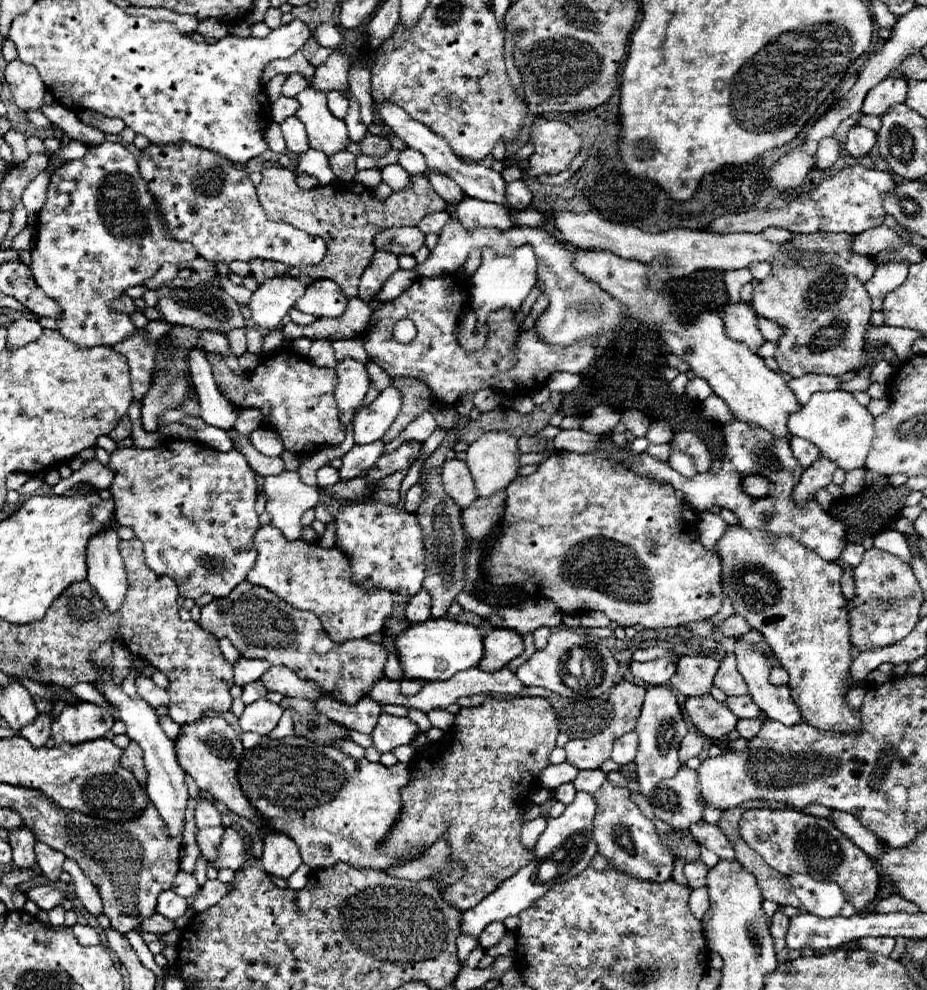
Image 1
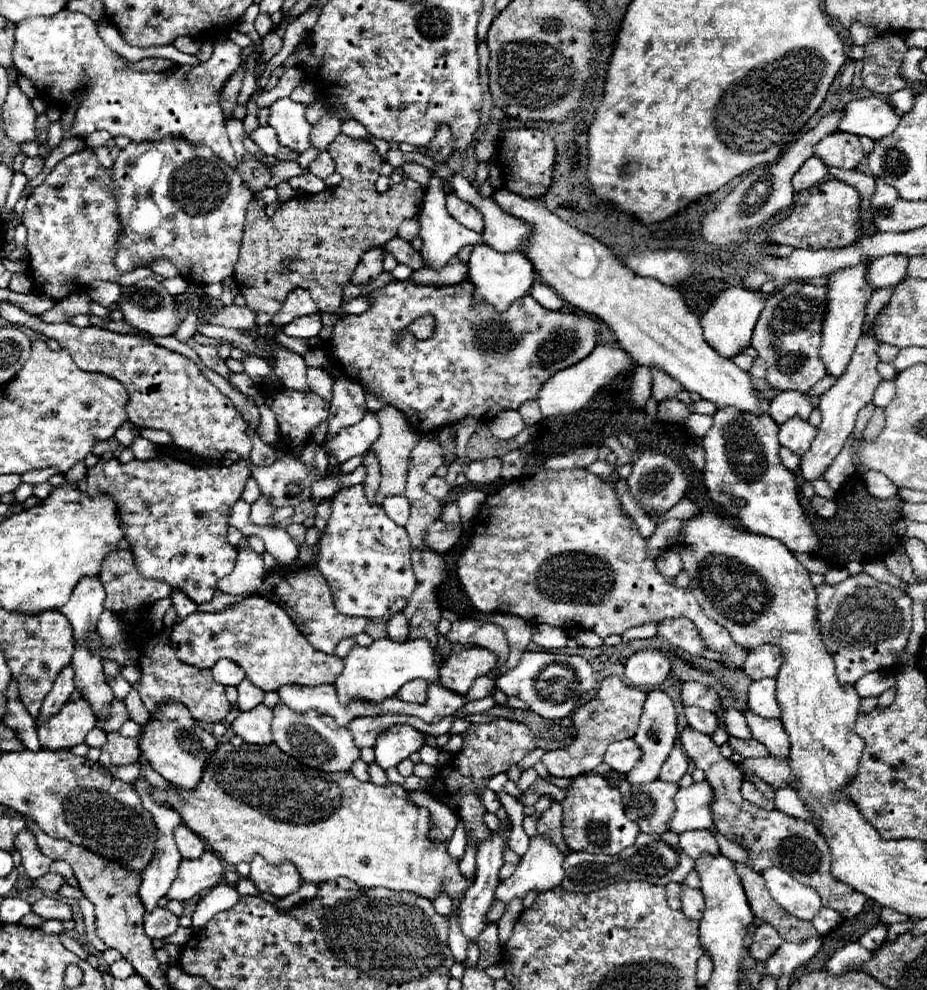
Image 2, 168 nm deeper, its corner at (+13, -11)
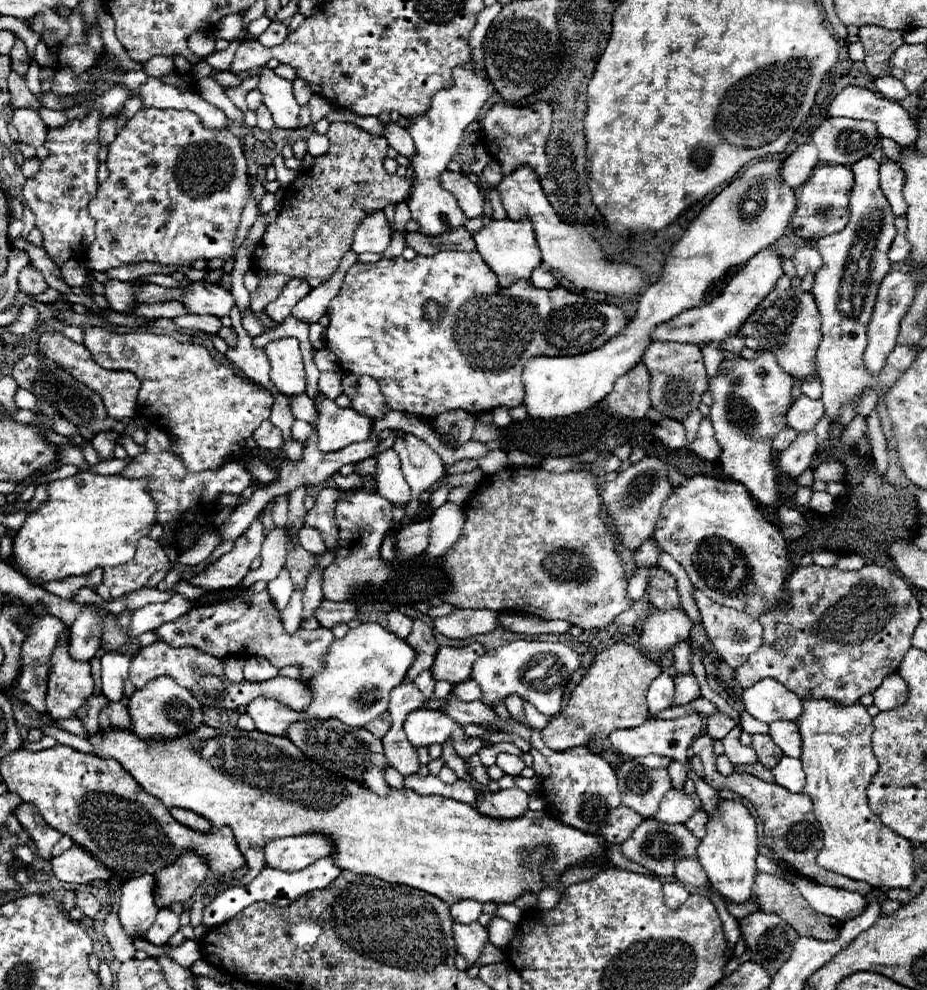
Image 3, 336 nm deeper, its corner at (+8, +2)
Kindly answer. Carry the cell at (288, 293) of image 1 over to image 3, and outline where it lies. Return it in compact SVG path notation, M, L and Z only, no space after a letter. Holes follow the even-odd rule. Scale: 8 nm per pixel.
M191 282L189 294L181 298L181 302L193 314L211 314L217 318L229 316L235 300L229 290L221 288L219 284L205 284L205 282Z

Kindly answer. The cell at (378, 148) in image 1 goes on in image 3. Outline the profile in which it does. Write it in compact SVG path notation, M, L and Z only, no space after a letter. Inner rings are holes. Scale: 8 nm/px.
M335 122L329 126L327 138L331 144L329 154L315 158L311 176L307 176L307 172L303 172L297 182L293 182L291 186L285 188L281 212L277 214L277 218L273 218L267 224L265 234L253 252L251 270L261 280L259 288L255 292L251 292L251 310L253 312L261 312L267 304L271 304L281 294L283 286L295 276L301 276L303 280L307 280L311 284L311 288L325 284L331 278L331 274L339 268L341 258L351 250L353 234L355 234L359 222L377 210L385 210L389 204L397 206L399 202L405 202L411 194L411 188L413 188L411 178L399 176L399 174L387 174L383 170L383 160L387 158L387 148L389 148L389 144L383 136L365 132L359 126L349 124L349 122Z

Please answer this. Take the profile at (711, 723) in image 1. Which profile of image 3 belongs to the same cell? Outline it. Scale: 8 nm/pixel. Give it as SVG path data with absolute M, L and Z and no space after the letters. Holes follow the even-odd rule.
M701 734L693 744L691 744L695 756L699 756L703 760L703 766L705 766L705 776L703 780L717 788L717 790L733 790L737 792L739 796L747 798L751 804L755 804L755 810L759 814L759 818L763 820L765 824L765 832L763 832L763 840L765 844L781 858L785 860L791 870L795 870L797 874L801 876L807 876L819 884L825 884L825 886L833 886L833 888L843 888L843 890L851 890L851 892L859 892L863 896L867 896L871 892L871 886L865 884L865 882L859 882L859 880L851 880L847 876L841 876L841 874L835 874L835 872L829 872L821 866L817 866L817 852L821 850L823 846L823 832L819 830L819 822L815 820L813 816L813 810L811 810L811 802L809 802L809 796L807 794L793 794L789 790L785 790L783 786L779 784L767 784L751 774L745 774L745 772L733 772L729 776L723 776L719 774L719 770L715 768L715 752L713 752L713 738L709 734Z

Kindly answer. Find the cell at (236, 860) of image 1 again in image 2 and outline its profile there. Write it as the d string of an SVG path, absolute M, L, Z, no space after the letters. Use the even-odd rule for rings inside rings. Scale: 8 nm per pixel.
M204 851L198 859L182 859L178 875L166 897L170 901L192 901L198 893L202 893L202 889L216 887L222 875L224 867L214 851Z

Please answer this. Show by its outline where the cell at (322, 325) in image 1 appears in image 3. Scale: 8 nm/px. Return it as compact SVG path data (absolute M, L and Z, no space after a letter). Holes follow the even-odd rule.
M399 232L399 234L395 234L395 238L391 240L391 244L389 244L389 248L383 252L383 256L385 256L385 258L397 258L397 256L401 256L403 248L405 248L405 240L403 240L403 232Z

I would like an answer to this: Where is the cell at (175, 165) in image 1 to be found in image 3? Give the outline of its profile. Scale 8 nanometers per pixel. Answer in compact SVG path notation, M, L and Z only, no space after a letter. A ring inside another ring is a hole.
M139 110L127 124L125 128L117 134L115 142L109 146L109 156L107 156L107 166L109 166L109 178L99 184L97 196L93 202L89 202L89 212L95 218L95 242L87 254L87 266L91 270L111 270L123 264L131 262L159 262L159 264L183 264L189 266L193 260L213 260L213 258L223 258L229 260L233 256L233 240L241 222L241 212L251 196L251 184L249 184L249 172L247 172L247 160L243 156L241 142L229 132L229 130L205 130L197 118L197 114L189 110Z

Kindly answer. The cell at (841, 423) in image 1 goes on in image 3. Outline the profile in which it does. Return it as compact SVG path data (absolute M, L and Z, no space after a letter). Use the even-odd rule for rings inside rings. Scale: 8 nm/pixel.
M815 430L799 432L795 442L791 442L791 446L779 454L779 468L787 472L791 478L797 478L811 464L811 458L815 453Z

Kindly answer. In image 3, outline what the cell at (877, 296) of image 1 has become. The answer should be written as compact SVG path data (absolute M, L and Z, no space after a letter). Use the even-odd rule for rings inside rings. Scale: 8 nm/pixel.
M895 218L895 226L897 226L897 236L895 236L895 240L891 244L891 250L889 250L891 264L907 262L907 258L911 256L911 242L907 240L907 220Z

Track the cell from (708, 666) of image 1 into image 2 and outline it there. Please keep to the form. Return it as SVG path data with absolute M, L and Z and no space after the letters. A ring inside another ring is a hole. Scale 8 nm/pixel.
M686 707L684 709L684 715L688 719L688 725L696 731L702 731L706 735L712 735L716 729L718 729L718 721L716 721L716 715L714 713L708 713L700 707Z

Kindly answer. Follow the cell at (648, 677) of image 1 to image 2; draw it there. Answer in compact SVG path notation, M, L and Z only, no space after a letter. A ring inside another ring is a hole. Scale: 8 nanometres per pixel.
M640 649L626 661L626 679L634 687L654 687L670 673L670 657L662 649Z

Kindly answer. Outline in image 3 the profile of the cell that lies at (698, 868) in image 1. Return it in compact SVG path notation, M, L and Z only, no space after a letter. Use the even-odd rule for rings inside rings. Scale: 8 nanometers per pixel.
M669 882L663 886L663 894L665 894L665 902L671 906L671 908L677 908L681 906L687 898L689 898L689 892L679 884L679 882Z

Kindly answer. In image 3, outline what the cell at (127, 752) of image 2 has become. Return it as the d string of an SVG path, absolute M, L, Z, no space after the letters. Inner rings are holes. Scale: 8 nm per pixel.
M111 702L109 706L105 706L105 712L101 712L101 730L109 730L111 726L121 730L133 730L131 716L127 708L119 702Z

